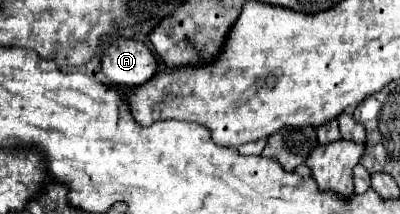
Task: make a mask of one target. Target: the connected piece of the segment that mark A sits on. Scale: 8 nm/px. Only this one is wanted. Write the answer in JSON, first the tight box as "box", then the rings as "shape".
{"box":[101,38,157,86],"shape":[[[113,38],[101,56],[101,70],[111,84],[139,86],[157,72],[157,58],[139,40]]]}

